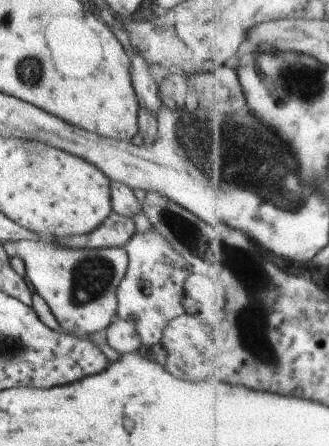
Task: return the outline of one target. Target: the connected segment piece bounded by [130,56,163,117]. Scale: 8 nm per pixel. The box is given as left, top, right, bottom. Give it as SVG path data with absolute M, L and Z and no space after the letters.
M130 56L131 59L131 78L135 88L139 107L148 110L156 117L163 102L159 96L159 85L152 75L152 69L148 63L140 56Z

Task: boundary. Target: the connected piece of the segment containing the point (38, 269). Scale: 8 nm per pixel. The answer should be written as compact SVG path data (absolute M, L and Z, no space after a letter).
M51 237L20 240L3 245L8 258L21 258L34 290L54 314L62 331L77 337L100 332L112 324L118 310L118 286L128 268L124 247L64 248L56 246Z

